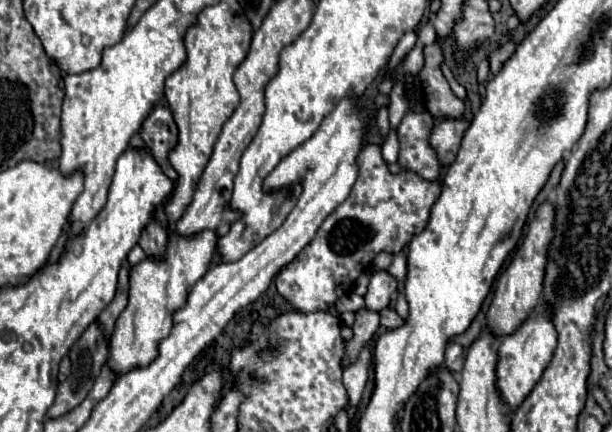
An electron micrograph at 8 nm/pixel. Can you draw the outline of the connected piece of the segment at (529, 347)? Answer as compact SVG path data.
M538 307L536 317L524 321L512 335L502 337L498 345L498 363L496 363L496 377L498 377L498 393L504 405L508 405L510 411L522 405L526 395L532 391L532 387L538 383L542 377L546 365L552 359L552 353L556 349L556 329L550 321L550 311L548 307Z

